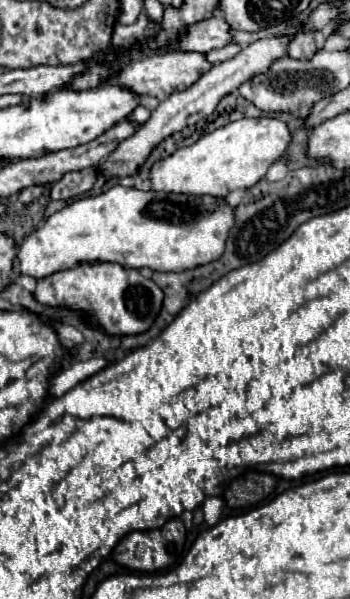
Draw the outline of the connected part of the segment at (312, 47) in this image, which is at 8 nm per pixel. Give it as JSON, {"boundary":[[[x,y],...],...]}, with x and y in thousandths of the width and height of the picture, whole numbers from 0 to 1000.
{"boundary":[[[917,50],[854,53],[826,73],[826,93],[837,93],[837,97],[889,97],[906,83],[923,80],[929,67],[934,67],[934,60]]]}

